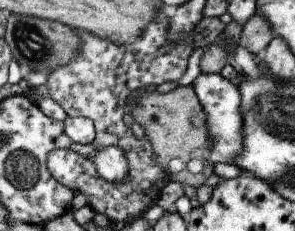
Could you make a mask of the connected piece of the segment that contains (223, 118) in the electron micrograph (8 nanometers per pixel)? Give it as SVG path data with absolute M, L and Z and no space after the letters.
M201 73L191 85L193 85L197 98L206 114L209 140L212 142L211 152L216 150L227 160L225 163L234 164L236 156L242 153L243 148L243 121L239 89L219 73Z

